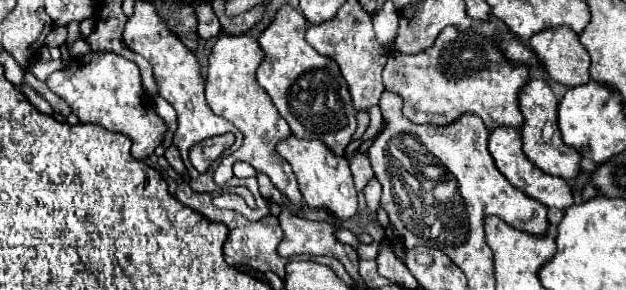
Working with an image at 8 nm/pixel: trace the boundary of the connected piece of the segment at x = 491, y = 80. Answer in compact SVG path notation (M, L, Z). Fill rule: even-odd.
M446 27L436 43L416 55L406 55L398 51L388 53L388 63L384 67L384 87L390 93L402 97L404 107L402 113L412 123L434 123L434 125L448 125L462 113L476 113L482 117L484 125L494 131L496 127L520 127L522 113L518 113L518 91L528 81L528 67L526 65L512 65L502 57L502 53L488 41L486 37L478 37L474 33L460 33L456 27Z

